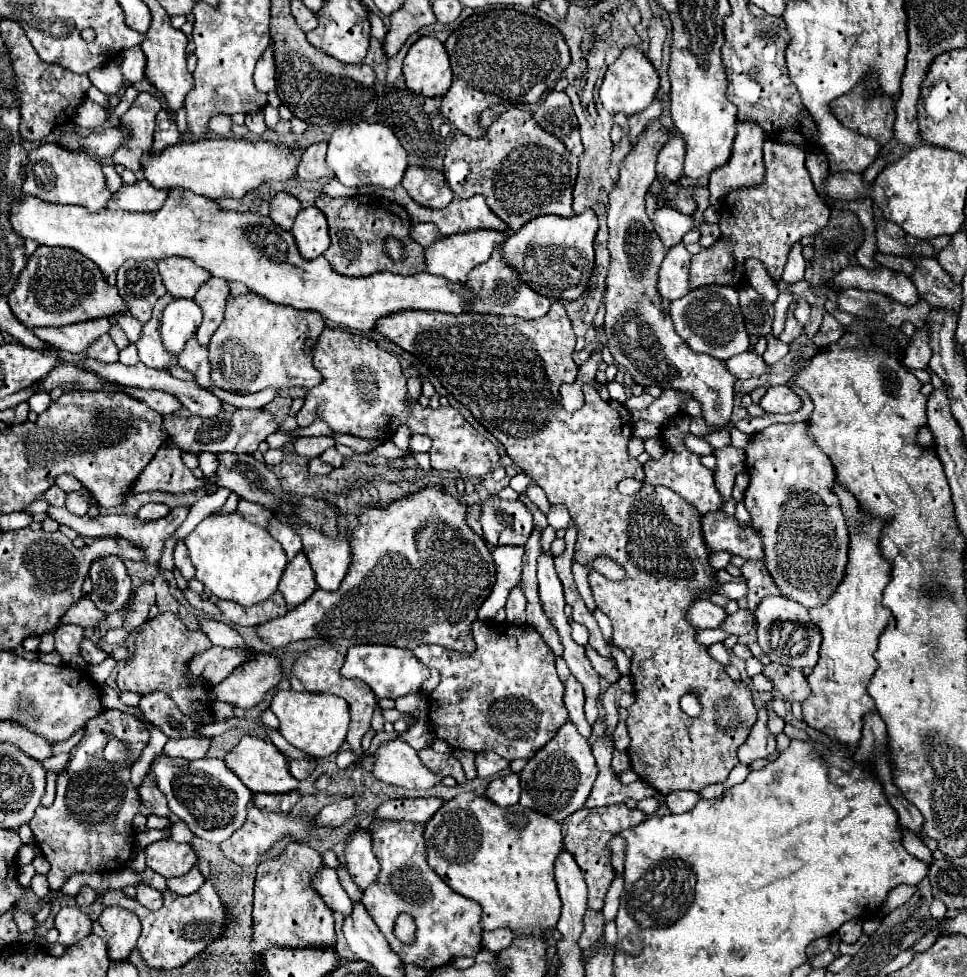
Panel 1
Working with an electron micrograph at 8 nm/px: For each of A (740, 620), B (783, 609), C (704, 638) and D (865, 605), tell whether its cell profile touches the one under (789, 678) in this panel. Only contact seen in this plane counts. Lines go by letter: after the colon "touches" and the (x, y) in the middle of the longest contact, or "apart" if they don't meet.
A: apart
B: touches (787, 665)
C: apart
D: touches (809, 688)

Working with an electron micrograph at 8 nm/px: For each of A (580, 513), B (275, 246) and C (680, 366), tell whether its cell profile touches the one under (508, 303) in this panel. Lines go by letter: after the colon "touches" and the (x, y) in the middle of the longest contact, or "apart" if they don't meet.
A: touches (511, 315)
B: touches (467, 290)
C: apart

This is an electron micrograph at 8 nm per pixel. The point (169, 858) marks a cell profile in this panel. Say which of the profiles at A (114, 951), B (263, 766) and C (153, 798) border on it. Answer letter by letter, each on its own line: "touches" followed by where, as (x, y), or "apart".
A: apart
B: apart
C: apart

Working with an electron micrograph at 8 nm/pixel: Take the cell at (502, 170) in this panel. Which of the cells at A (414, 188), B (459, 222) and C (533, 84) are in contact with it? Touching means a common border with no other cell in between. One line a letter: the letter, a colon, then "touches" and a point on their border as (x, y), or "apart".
A: touches (447, 184)
B: touches (489, 208)
C: touches (470, 136)

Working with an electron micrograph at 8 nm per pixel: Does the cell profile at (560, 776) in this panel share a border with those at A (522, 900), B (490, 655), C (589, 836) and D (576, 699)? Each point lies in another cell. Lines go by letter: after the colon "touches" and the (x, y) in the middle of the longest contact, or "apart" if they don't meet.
A: touches (540, 812)
B: touches (551, 739)
C: touches (571, 813)
D: touches (577, 730)

